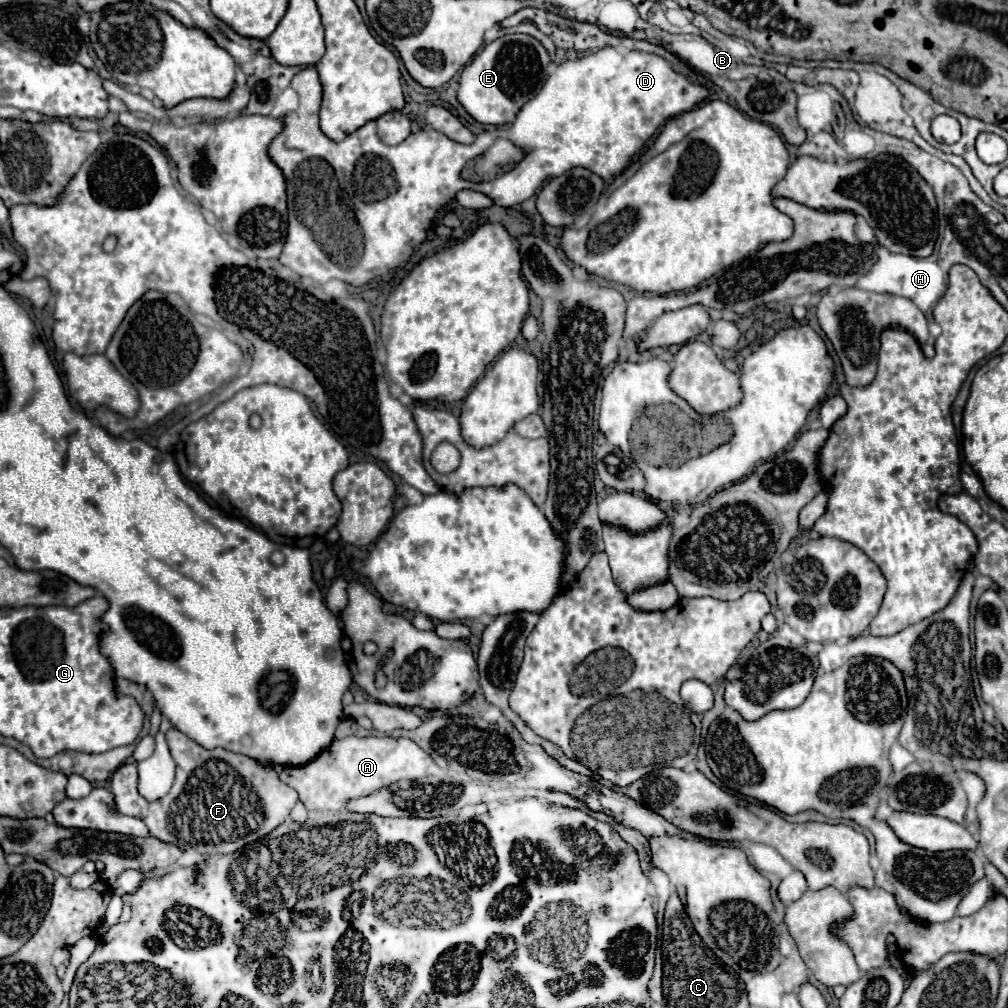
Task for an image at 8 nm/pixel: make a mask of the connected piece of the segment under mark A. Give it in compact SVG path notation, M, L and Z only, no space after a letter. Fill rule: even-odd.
M344 737L332 741L330 749L324 749L306 765L282 767L280 779L298 791L306 809L340 811L354 797L370 795L400 779L412 781L424 777L432 763L432 757L408 737Z

